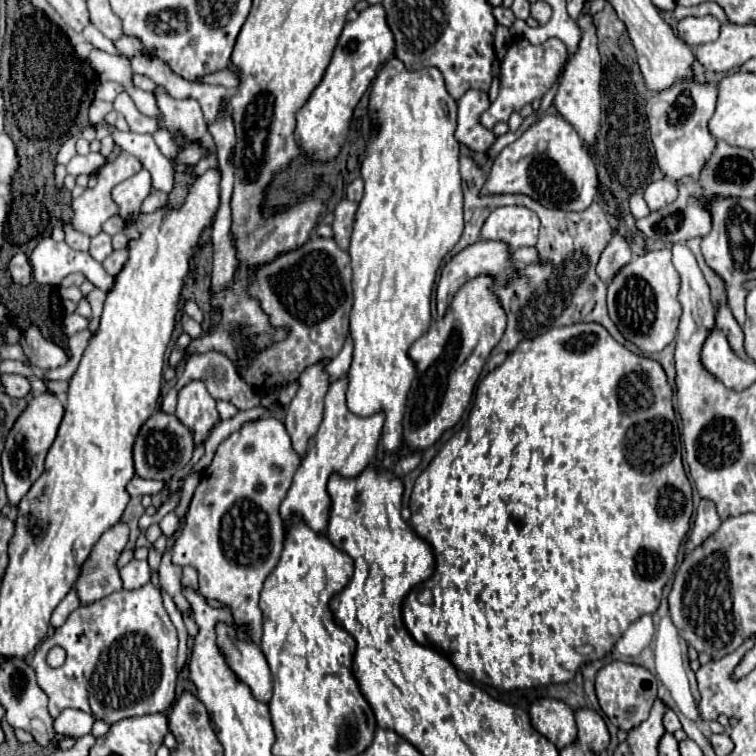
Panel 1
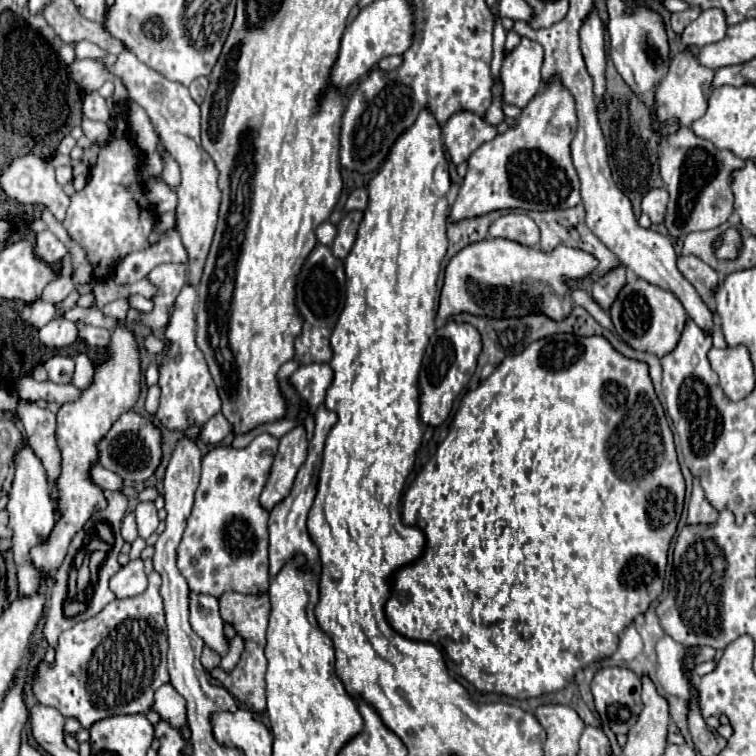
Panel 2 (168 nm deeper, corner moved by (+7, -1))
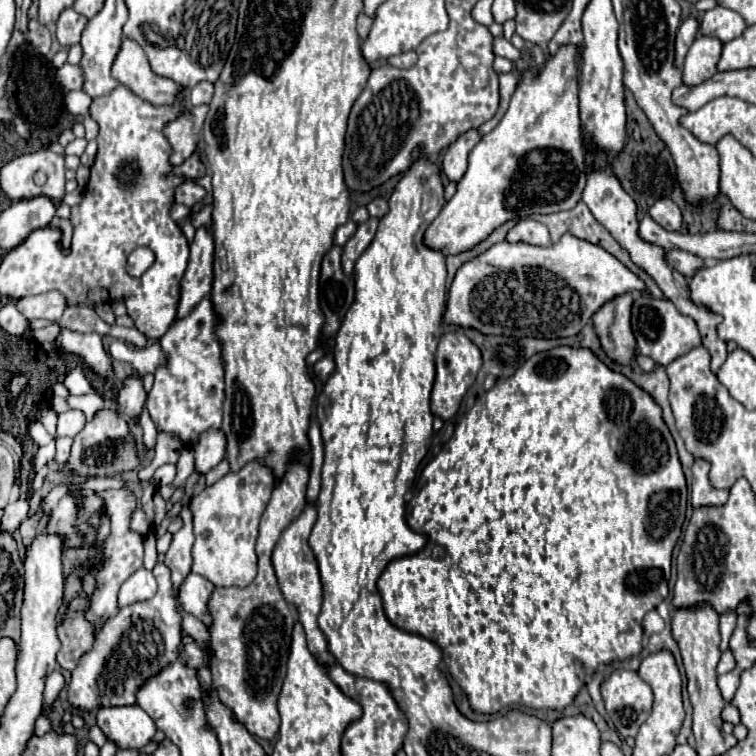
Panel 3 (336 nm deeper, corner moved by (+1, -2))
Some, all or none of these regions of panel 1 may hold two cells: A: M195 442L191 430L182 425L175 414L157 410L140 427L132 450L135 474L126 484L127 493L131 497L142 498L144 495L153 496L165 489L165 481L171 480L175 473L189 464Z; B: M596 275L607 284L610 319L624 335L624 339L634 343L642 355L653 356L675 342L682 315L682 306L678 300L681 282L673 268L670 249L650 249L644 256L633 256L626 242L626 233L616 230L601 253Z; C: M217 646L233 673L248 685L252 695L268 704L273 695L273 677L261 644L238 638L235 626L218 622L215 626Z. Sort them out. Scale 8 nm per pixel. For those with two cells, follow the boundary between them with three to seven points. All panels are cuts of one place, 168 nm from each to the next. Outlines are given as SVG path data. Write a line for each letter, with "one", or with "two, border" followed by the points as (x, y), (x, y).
A: two, border (134, 474), (143, 478), (164, 482)
B: two, border (633, 256), (620, 270), (607, 284)
C: one

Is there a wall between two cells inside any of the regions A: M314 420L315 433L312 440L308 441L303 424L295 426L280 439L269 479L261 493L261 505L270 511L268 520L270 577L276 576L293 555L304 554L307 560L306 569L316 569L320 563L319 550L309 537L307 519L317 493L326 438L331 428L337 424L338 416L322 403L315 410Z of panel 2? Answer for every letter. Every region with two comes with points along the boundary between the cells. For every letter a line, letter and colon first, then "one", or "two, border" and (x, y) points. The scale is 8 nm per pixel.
A: two, border (308, 441), (304, 460), (294, 475), (290, 490), (269, 510)

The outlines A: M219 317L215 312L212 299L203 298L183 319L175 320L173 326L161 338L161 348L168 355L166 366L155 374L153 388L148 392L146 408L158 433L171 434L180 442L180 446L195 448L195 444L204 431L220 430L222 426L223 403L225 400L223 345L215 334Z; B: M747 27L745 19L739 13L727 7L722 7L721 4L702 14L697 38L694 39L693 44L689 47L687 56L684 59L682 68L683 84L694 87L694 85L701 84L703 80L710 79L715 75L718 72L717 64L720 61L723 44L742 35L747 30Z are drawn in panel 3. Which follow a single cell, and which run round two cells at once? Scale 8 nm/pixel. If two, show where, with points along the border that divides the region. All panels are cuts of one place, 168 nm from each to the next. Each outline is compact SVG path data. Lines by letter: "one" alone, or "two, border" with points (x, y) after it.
A: one
B: two, border (699, 33), (716, 36), (724, 43)

